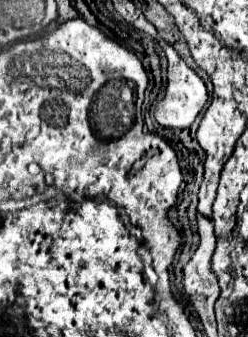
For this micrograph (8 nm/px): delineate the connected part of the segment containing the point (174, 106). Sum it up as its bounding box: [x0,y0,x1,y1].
[154,39,208,129]

